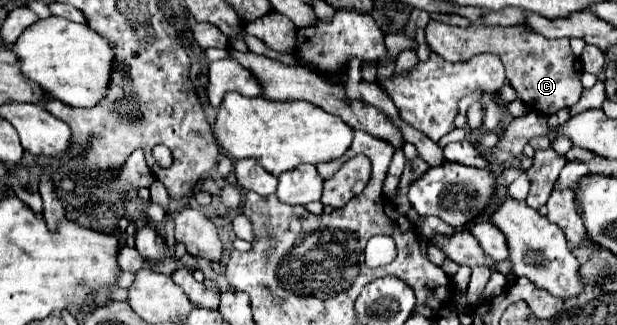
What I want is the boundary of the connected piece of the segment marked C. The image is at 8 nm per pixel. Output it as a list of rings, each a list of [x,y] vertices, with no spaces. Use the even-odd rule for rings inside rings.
[[[430,21],[426,27],[426,43],[434,53],[438,53],[450,63],[464,63],[480,53],[498,55],[506,69],[510,85],[516,89],[516,97],[540,115],[552,115],[564,107],[570,109],[580,99],[582,63],[572,53],[568,39],[550,41],[534,33],[530,27],[522,25],[490,27],[482,23],[472,23],[468,27],[452,27],[438,21]]]

